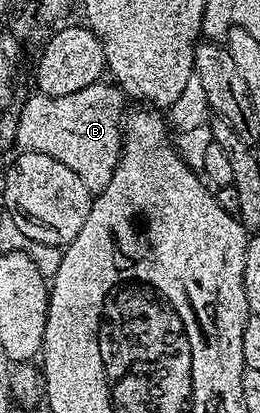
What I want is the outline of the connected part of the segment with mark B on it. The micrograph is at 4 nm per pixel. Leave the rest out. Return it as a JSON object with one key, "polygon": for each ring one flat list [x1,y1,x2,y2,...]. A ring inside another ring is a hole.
{"polygon":[[100,81,88,88,80,88,80,92,72,92,72,96,56,96,55,98,34,92,31,93,31,98,23,104,22,110,17,111,17,145,22,150,44,152,52,156,52,160,60,160,60,164,72,168,72,172,76,172,76,176,84,180,84,188,88,188,91,192,97,192,106,187,108,180,112,180,112,172,116,172,118,161,122,158,124,95,117,85,106,85,105,81]]}

